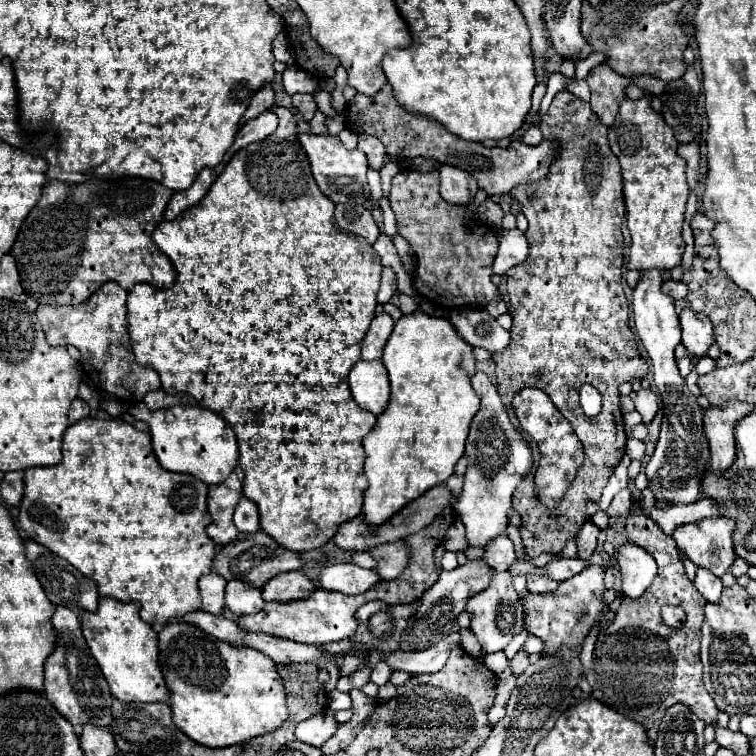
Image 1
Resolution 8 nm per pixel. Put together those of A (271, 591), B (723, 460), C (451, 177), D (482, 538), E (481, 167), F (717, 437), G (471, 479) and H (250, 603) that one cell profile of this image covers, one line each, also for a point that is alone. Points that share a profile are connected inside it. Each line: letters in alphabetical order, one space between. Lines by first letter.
A
B F
C
D G
E
H

